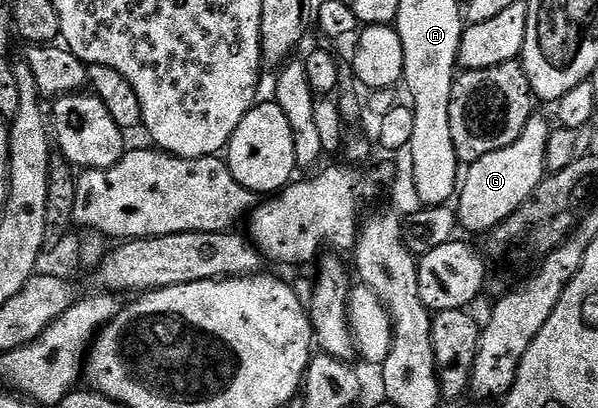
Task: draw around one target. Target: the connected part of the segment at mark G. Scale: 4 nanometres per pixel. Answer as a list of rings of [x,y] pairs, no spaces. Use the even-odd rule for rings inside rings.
[[[532,117],[524,133],[512,145],[480,157],[480,161],[469,164],[460,179],[460,190],[456,195],[456,214],[461,230],[490,233],[506,219],[521,209],[534,190],[548,175],[546,146],[552,130],[539,117]]]

